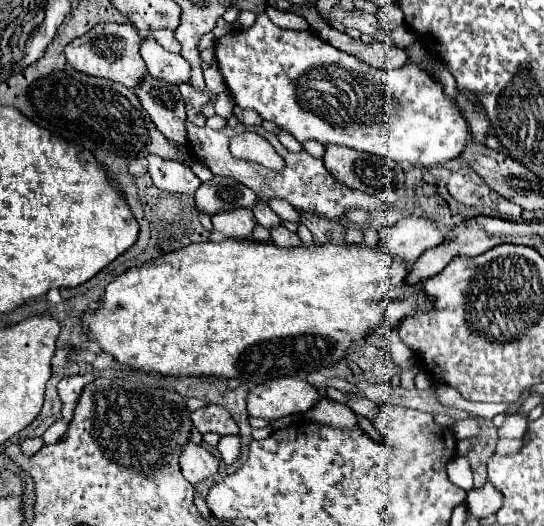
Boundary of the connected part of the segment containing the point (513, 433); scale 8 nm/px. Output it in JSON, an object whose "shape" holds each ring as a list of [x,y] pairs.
{"shape":[[[507,413],[503,425],[499,427],[499,437],[523,437],[527,431],[525,413]]]}

